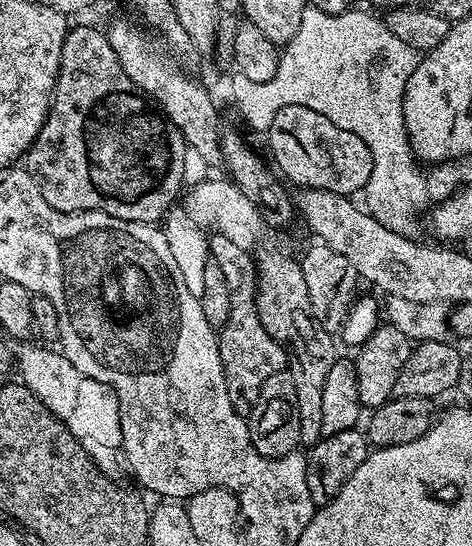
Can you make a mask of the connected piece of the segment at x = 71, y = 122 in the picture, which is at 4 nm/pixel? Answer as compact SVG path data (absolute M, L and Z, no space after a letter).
M77 25L74 29L72 26L63 39L61 66L49 117L23 158L24 168L37 180L39 191L43 191L43 199L47 199L55 211L64 213L99 211L115 219L157 223L166 216L164 213L172 207L181 189L185 153L187 146L183 135L153 100L131 83L108 36L89 25Z

